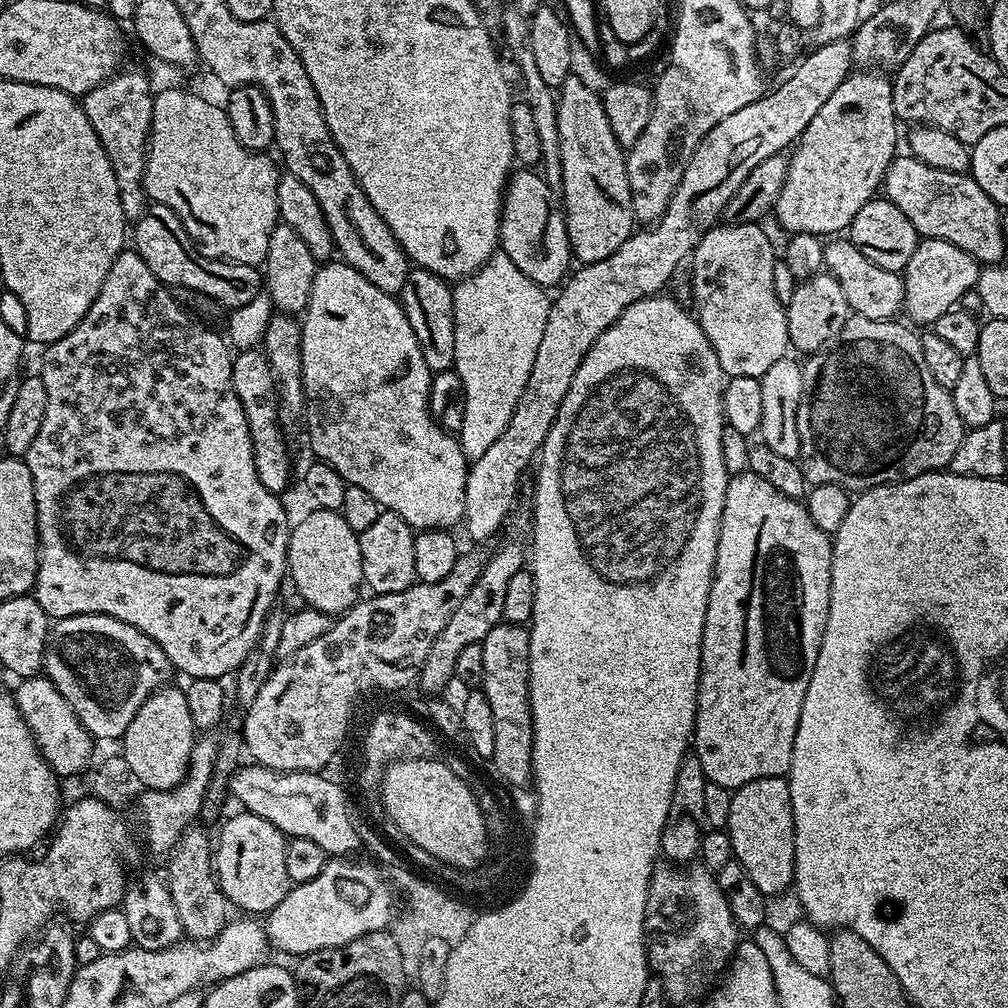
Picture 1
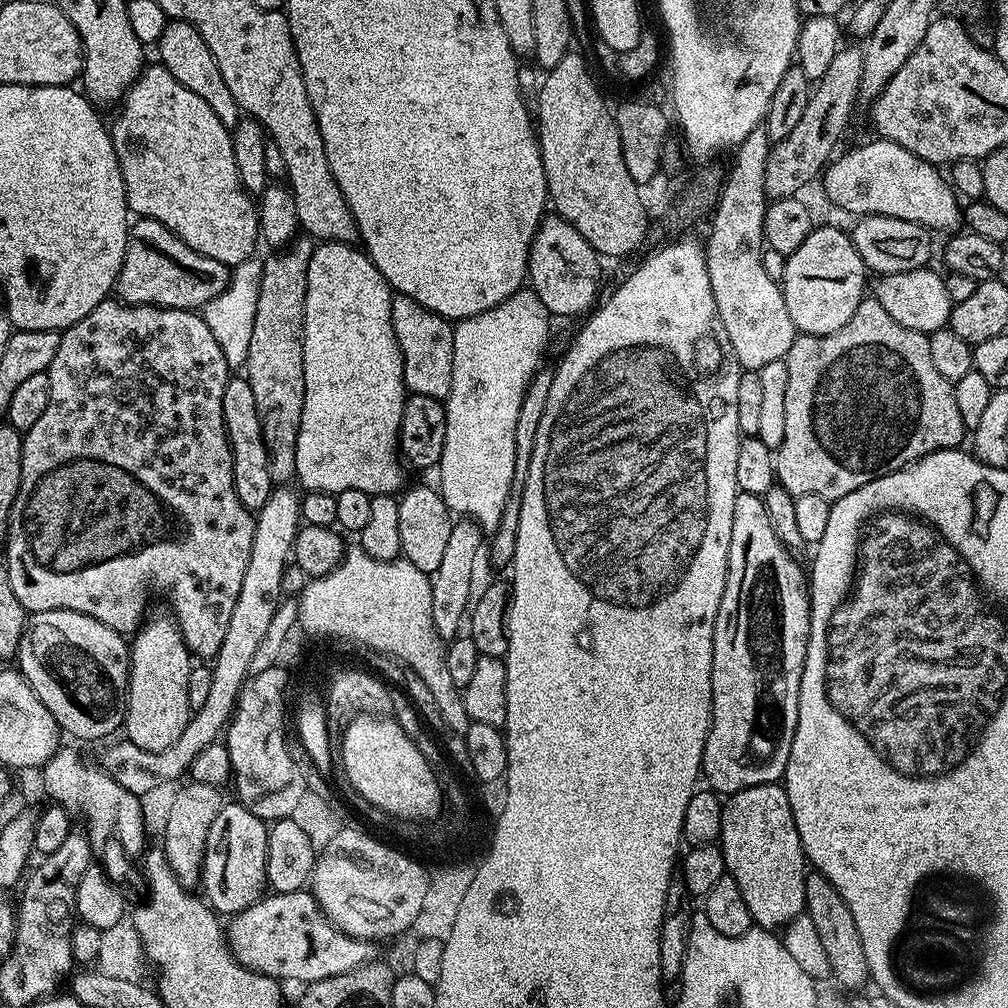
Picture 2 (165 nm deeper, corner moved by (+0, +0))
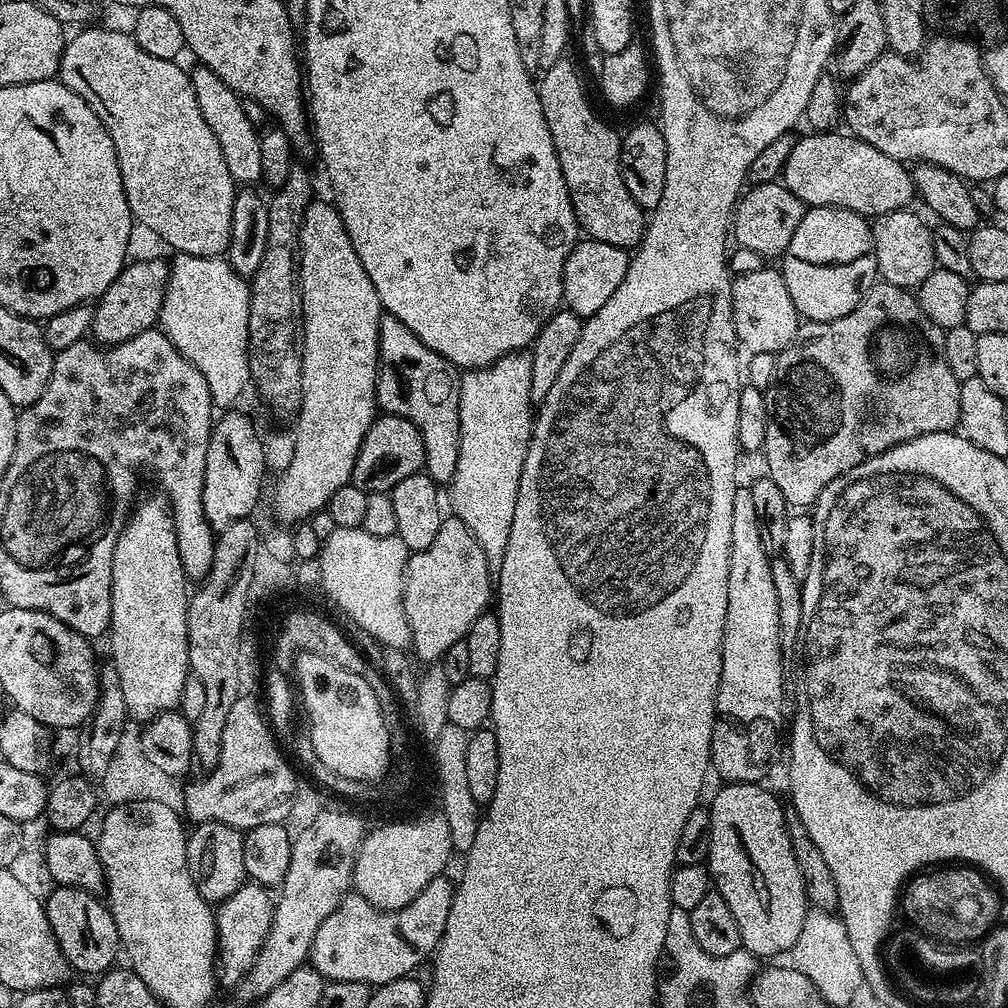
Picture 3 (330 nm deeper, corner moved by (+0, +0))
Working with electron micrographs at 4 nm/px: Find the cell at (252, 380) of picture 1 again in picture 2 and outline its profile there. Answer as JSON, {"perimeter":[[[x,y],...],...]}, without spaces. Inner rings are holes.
{"perimeter":[[[229,379],[226,390],[222,394],[222,418],[228,435],[228,445],[232,451],[232,473],[238,502],[242,502],[242,506],[246,506],[249,512],[255,514],[264,508],[266,502],[272,497],[274,485],[268,469],[266,446],[262,442],[258,406],[254,406],[254,393],[251,392],[247,379],[239,379]]]}

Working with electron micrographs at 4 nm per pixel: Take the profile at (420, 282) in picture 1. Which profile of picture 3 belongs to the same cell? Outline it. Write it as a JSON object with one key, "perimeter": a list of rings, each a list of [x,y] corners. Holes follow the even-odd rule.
{"perimeter":[[[384,314],[380,318],[378,330],[378,350],[380,365],[376,368],[376,402],[381,413],[389,416],[401,416],[410,422],[422,434],[424,447],[424,467],[431,480],[437,485],[447,485],[454,478],[454,466],[458,466],[458,442],[460,441],[460,376],[457,369],[442,354],[430,350],[411,330],[402,326],[398,318]]]}

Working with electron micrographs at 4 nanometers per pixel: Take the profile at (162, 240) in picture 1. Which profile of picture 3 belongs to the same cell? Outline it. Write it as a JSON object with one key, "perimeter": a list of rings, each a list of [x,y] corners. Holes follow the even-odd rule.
{"perimeter":[[[134,260],[125,263],[118,278],[114,278],[114,282],[110,282],[108,289],[95,301],[90,336],[97,345],[111,346],[126,342],[153,327],[160,319],[160,307],[168,285],[169,261]]]}

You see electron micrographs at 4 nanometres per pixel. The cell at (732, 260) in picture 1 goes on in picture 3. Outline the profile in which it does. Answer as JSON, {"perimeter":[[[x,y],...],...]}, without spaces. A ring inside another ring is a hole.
{"perimeter":[[[771,266],[754,270],[754,274],[742,274],[732,281],[732,321],[736,339],[748,347],[749,353],[784,351],[800,329],[802,317],[786,290],[783,271],[776,272]]]}

